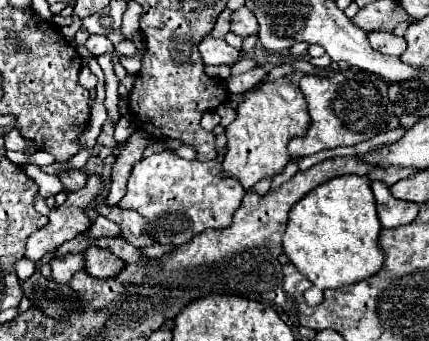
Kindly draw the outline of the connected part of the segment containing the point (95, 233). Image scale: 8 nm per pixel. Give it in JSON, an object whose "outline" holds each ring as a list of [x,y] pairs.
{"outline":[[[99,215],[90,228],[83,234],[88,238],[120,237],[121,229],[112,221]]]}

